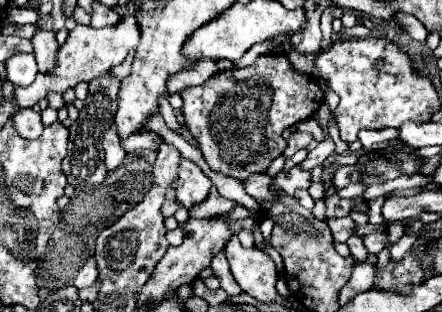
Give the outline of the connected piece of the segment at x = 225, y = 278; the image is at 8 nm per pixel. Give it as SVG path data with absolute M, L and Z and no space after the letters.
M220 250L220 252L216 252L216 254L212 256L212 264L210 264L210 266L212 266L212 270L214 270L214 276L220 280L222 288L224 288L230 296L236 296L236 294L242 292L240 286L236 284L234 276L232 276L232 272L230 272L228 260L224 258L224 250Z

